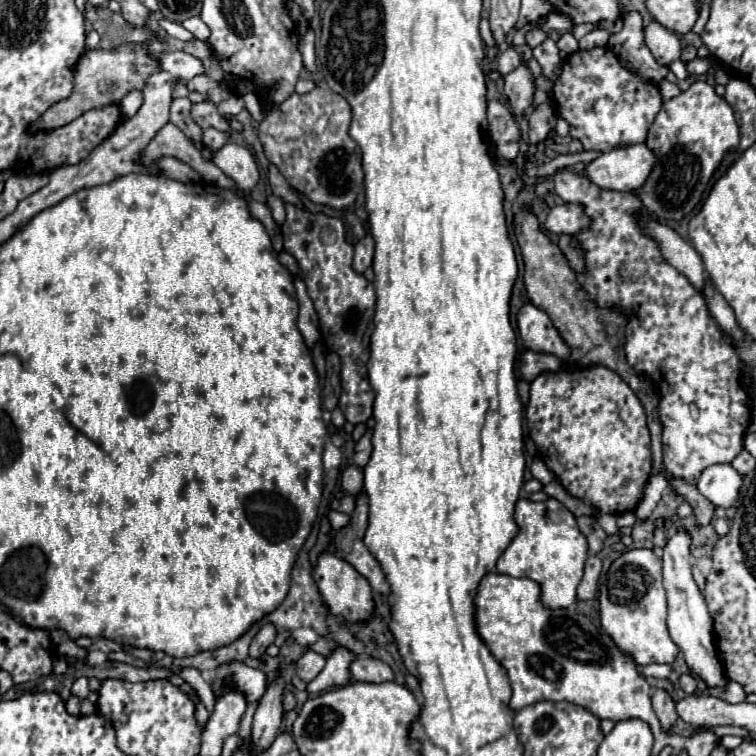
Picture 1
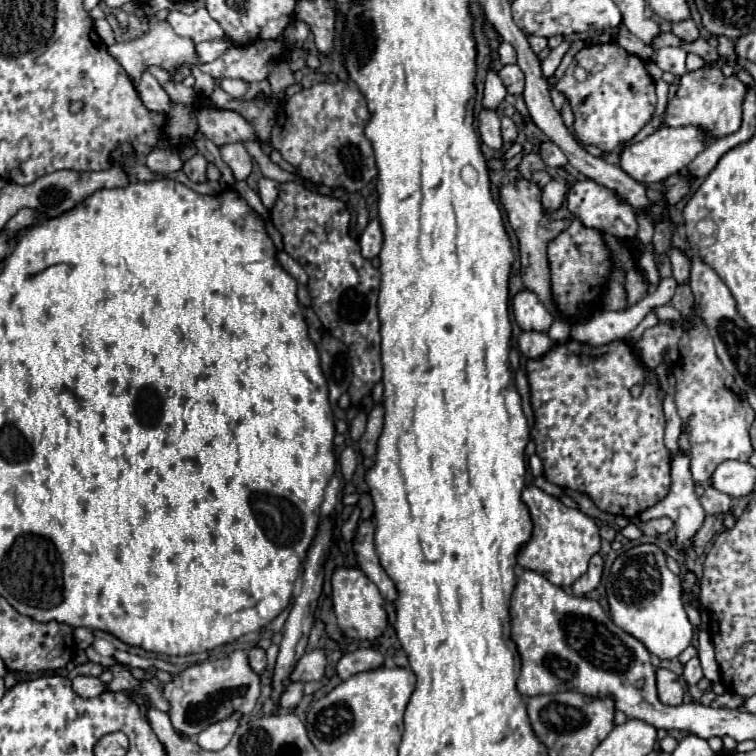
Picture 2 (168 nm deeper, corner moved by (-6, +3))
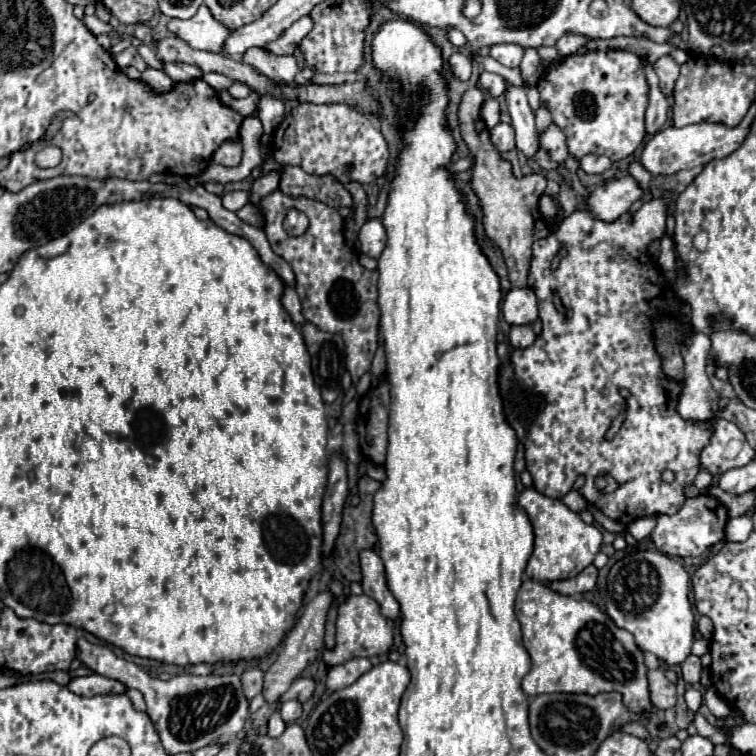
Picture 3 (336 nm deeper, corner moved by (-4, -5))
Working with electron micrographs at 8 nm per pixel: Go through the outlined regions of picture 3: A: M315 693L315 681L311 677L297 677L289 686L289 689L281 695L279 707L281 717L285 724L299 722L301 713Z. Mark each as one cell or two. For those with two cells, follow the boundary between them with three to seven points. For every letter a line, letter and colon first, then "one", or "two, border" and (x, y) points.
A: two, border (279, 703), (296, 698), (305, 705)

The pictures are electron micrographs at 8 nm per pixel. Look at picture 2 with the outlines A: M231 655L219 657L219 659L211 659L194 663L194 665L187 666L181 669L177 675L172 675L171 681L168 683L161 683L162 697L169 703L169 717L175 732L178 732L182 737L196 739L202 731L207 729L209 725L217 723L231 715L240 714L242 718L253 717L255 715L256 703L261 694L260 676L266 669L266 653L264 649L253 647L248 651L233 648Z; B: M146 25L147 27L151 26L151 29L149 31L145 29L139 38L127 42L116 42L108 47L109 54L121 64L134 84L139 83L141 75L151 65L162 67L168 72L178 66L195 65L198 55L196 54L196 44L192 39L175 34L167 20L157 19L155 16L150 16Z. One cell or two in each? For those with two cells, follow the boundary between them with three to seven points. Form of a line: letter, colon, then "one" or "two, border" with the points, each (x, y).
A: two, border (247, 651), (248, 665), (259, 676)
B: one

